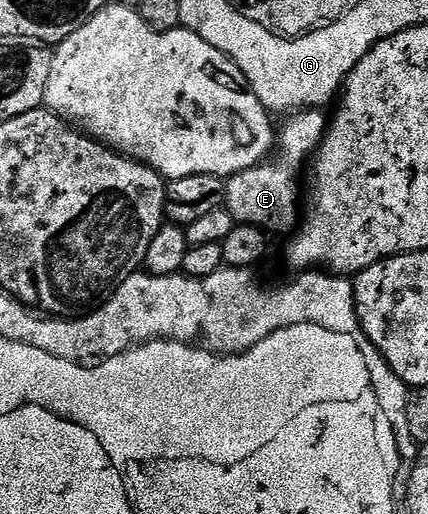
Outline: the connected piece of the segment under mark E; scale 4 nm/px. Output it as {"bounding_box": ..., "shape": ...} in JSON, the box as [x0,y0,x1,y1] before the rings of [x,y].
{"bounding_box":[225,110,329,230],"shape":[[[299,110],[294,114],[288,115],[286,117],[287,125],[284,126],[283,132],[278,133],[277,136],[277,147],[274,149],[273,155],[264,160],[261,164],[254,164],[251,168],[246,168],[244,172],[236,172],[234,176],[230,177],[226,181],[227,185],[227,199],[225,201],[225,206],[230,209],[231,213],[235,215],[236,221],[241,224],[258,224],[260,226],[266,226],[268,229],[274,230],[274,228],[291,228],[294,229],[296,225],[300,223],[301,212],[299,216],[299,179],[303,176],[303,163],[310,161],[314,157],[315,153],[319,150],[319,143],[323,141],[324,136],[327,134],[327,129],[329,127],[329,116],[328,113],[323,113],[323,110]]]}

